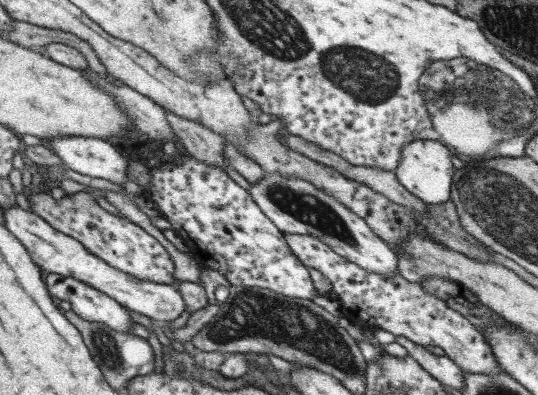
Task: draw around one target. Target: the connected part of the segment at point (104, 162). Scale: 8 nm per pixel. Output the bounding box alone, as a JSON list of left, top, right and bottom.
[48,135,129,187]

